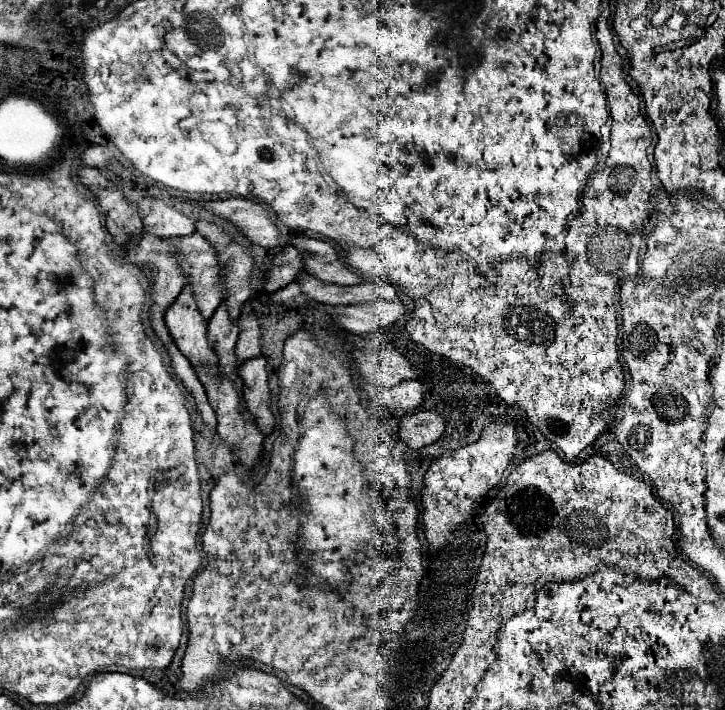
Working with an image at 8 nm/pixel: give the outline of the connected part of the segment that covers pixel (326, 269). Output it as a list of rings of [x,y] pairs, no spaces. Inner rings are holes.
[[[298,236],[292,240],[292,244],[304,252],[304,264],[308,274],[314,274],[324,282],[344,284],[344,286],[364,282],[358,274],[354,274],[348,266],[342,264],[342,260],[336,256],[336,250],[330,242]],[[310,242],[312,242],[312,254],[310,254]]]

